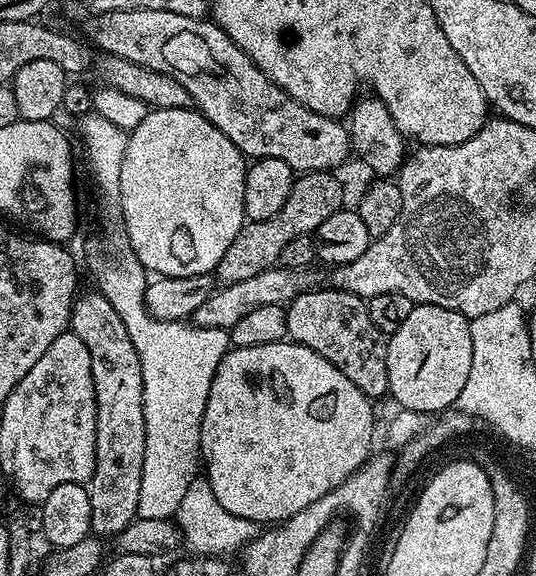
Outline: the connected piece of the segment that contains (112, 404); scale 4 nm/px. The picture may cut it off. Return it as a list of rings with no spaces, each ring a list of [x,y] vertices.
[[[84,292],[73,301],[69,328],[82,340],[83,346],[87,346],[87,354],[91,354],[91,382],[95,386],[95,470],[87,481],[91,498],[92,535],[116,538],[138,517],[139,486],[143,482],[143,454],[147,442],[147,422],[143,414],[143,366],[131,342],[131,334],[127,334],[127,326],[123,318],[119,318],[115,306],[111,306],[101,292]]]

